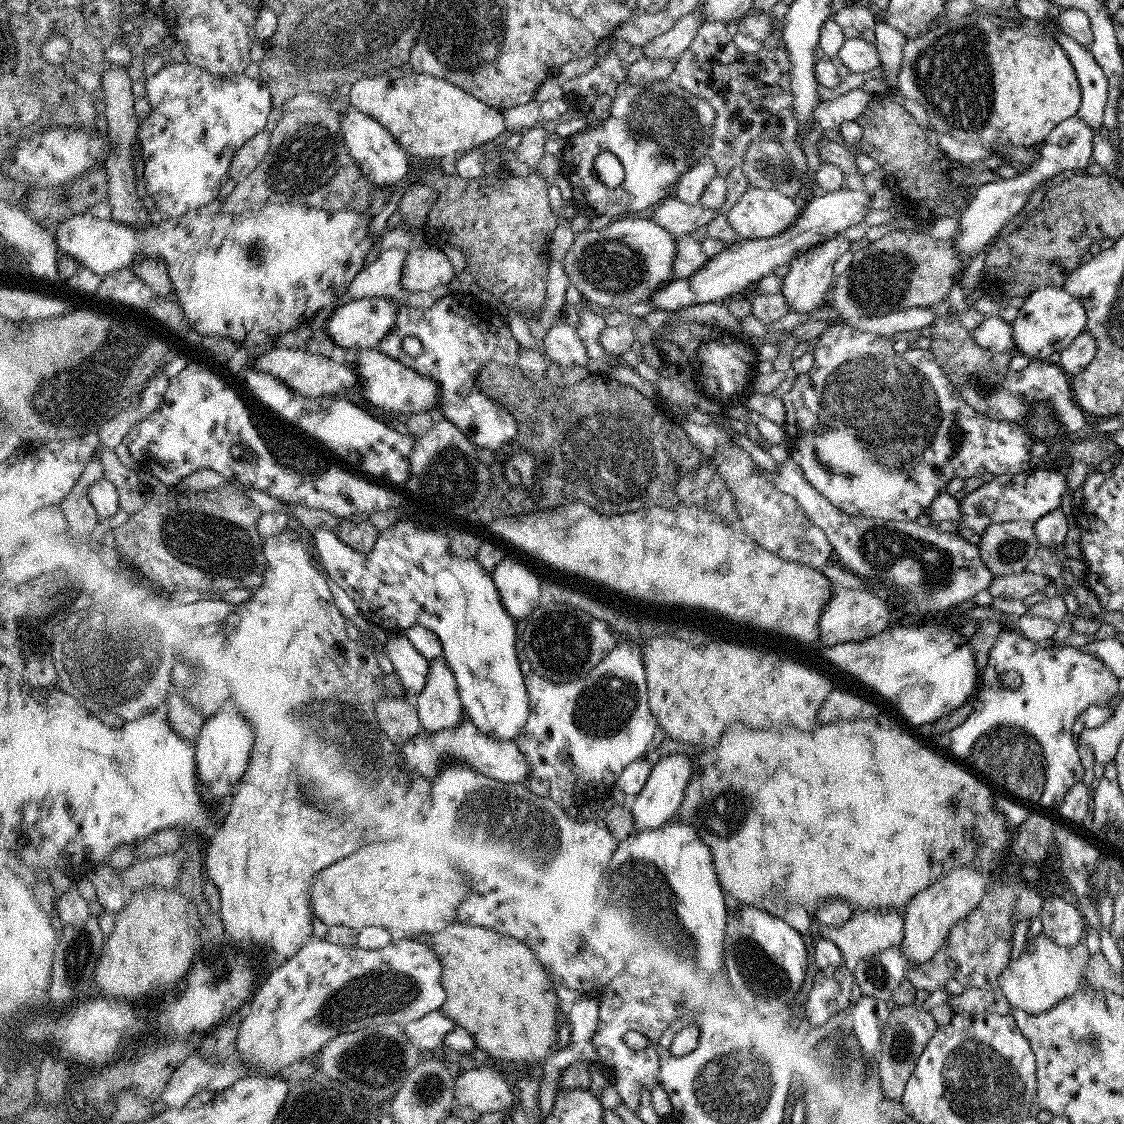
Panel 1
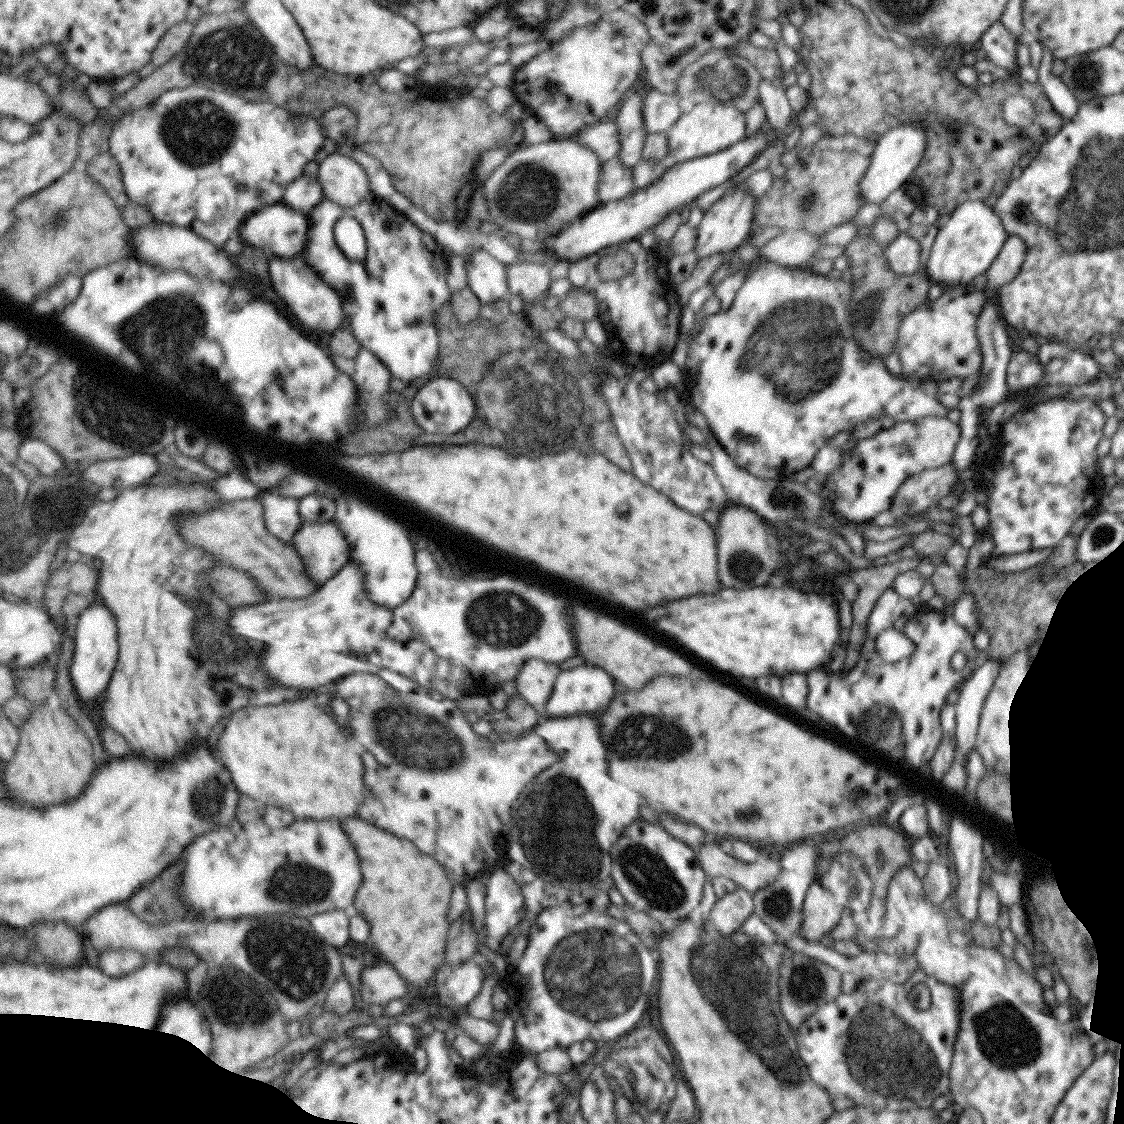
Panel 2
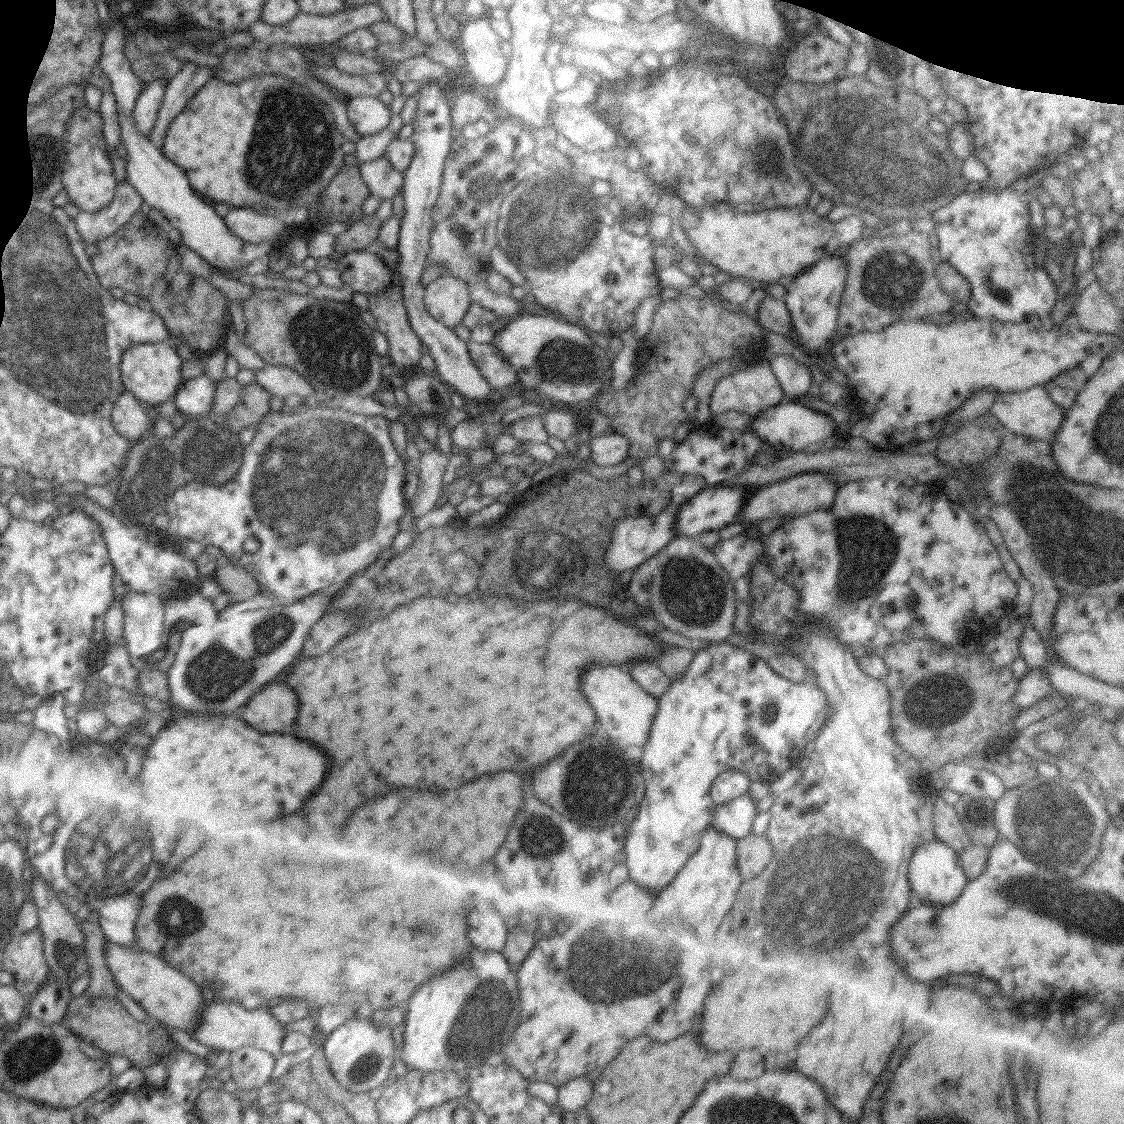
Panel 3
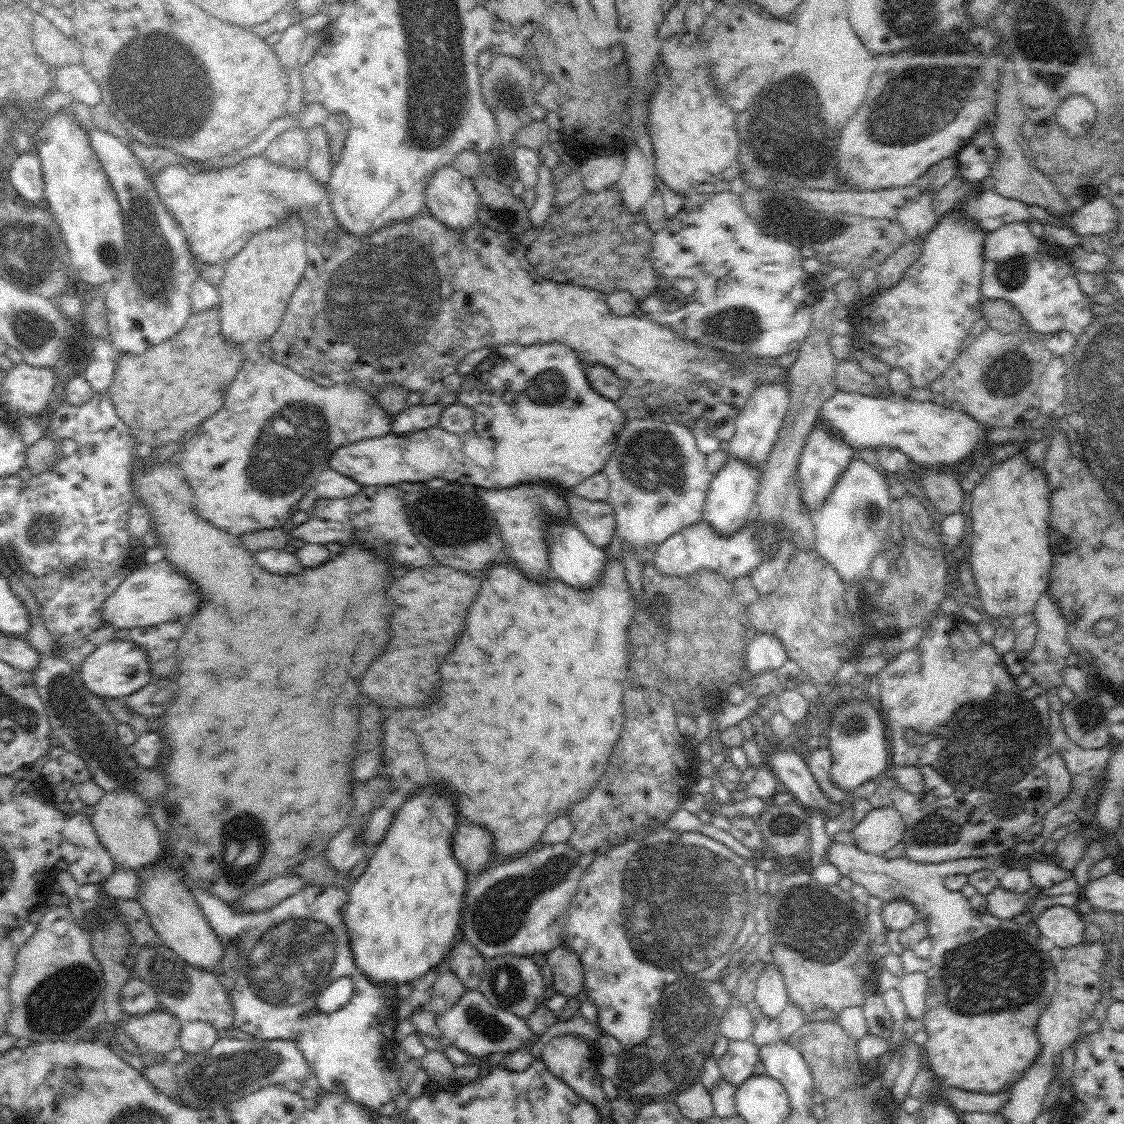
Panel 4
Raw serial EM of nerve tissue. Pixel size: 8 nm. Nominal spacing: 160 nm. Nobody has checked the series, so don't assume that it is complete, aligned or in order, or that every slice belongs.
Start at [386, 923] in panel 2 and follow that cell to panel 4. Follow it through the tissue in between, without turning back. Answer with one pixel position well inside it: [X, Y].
[175, 389]

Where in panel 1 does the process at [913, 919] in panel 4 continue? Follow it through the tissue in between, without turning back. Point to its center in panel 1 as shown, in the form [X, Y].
[747, 262]

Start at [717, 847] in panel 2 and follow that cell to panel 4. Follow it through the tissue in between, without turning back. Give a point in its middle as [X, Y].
[121, 822]

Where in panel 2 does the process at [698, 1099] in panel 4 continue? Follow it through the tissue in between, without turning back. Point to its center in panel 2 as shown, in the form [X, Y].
[1003, 271]

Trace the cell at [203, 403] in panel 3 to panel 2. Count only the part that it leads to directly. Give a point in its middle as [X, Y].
[905, 256]

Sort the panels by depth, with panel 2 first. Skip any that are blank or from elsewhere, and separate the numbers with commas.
2, 1, 3, 4

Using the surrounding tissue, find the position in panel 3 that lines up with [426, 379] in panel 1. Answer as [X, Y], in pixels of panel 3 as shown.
[703, 496]

